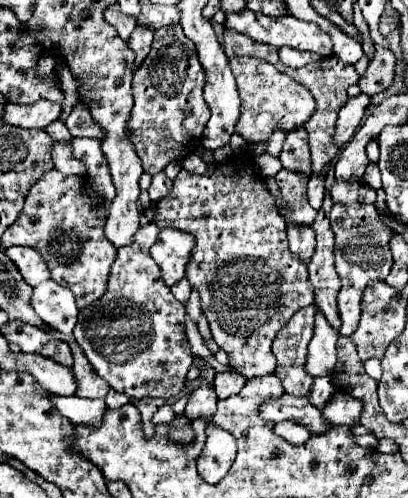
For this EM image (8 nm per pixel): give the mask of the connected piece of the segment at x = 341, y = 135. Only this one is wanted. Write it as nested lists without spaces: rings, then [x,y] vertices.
[[[359,93],[357,97],[347,99],[347,103],[341,107],[339,119],[337,119],[337,129],[335,129],[335,141],[339,145],[345,145],[353,137],[353,133],[357,131],[357,127],[363,121],[363,115],[365,115],[365,109],[369,107],[369,103],[371,103],[371,97],[365,93]]]

